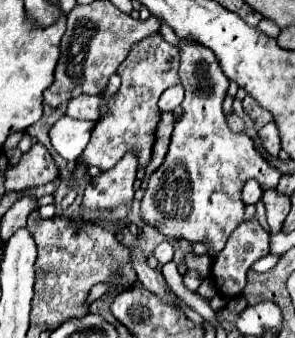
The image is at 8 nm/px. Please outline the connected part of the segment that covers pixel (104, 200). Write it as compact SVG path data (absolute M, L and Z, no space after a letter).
M126 154L114 168L90 178L82 206L88 210L116 210L120 206L132 206L136 168L138 162L134 154Z

